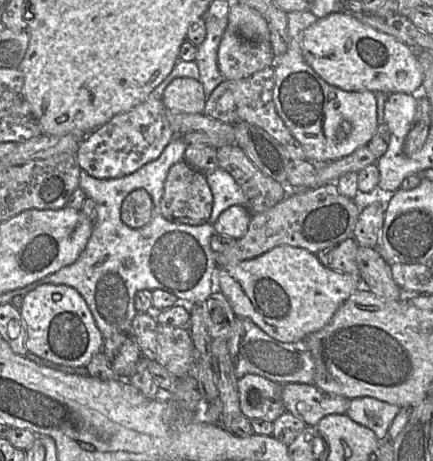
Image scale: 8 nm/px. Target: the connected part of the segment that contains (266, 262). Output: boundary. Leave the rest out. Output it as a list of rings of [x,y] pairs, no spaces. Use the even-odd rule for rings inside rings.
[[[280,245],[256,258],[217,268],[215,291],[227,298],[236,317],[249,318],[277,341],[294,343],[323,328],[337,309],[361,287],[361,282],[351,275],[322,265],[314,253],[304,248]]]

